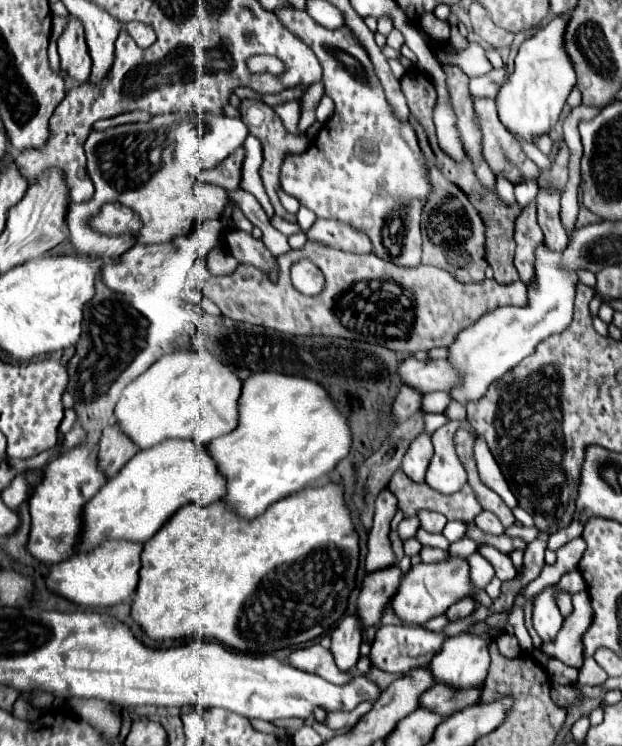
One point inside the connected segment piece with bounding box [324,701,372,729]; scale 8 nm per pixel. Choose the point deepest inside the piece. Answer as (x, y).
(338, 720)

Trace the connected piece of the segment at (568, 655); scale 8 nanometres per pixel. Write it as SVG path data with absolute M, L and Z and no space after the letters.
M588 591L576 593L572 603L574 603L574 613L564 621L564 625L556 635L556 641L554 643L542 643L540 651L544 655L556 657L556 659L564 661L566 665L572 665L578 669L582 665L582 659L584 659L580 637L592 621L592 607L590 607Z

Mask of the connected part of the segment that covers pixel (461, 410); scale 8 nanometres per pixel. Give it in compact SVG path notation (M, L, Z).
M452 401L444 411L448 421L466 421L466 407L458 401Z

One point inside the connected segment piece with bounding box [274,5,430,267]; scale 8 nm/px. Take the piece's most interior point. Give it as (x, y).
(343, 174)

